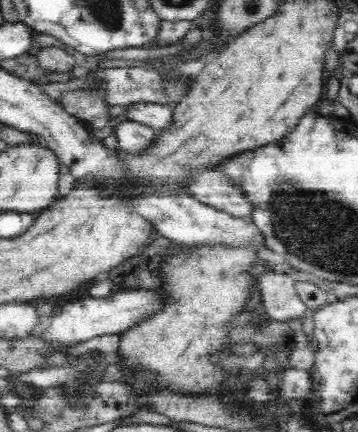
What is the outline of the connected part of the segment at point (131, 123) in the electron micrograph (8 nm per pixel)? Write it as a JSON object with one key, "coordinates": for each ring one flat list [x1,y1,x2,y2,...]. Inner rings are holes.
{"coordinates":[[128,118,127,121,121,122,111,134,118,139,119,151,146,153,157,136,157,130]]}

